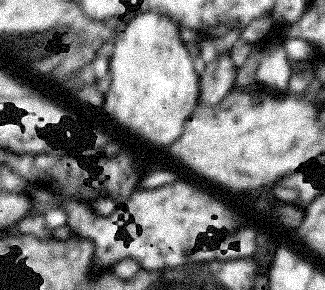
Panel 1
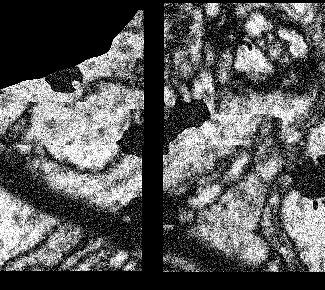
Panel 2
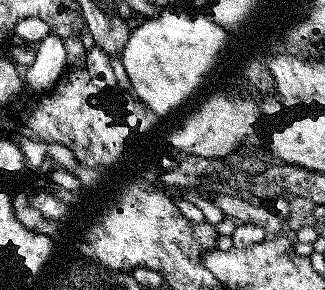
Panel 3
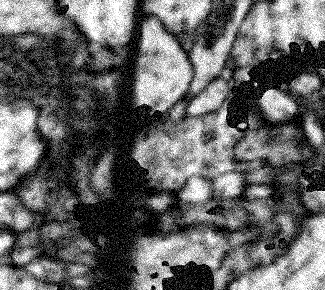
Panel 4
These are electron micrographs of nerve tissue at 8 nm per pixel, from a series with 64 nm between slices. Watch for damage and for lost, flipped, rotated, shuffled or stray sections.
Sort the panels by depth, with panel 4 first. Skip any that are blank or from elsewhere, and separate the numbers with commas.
4, 3, 2, 1

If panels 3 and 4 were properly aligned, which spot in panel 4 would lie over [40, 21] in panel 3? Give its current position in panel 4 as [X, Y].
[272, 50]

